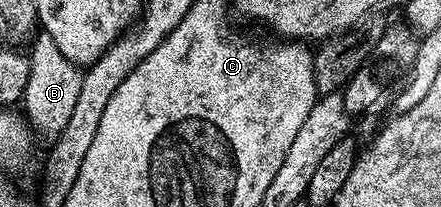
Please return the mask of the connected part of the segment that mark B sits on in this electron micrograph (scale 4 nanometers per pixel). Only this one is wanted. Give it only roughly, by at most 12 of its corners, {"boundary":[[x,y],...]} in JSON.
{"boundary":[[48,33],[32,39],[22,96],[48,138],[69,124],[83,79]]}

